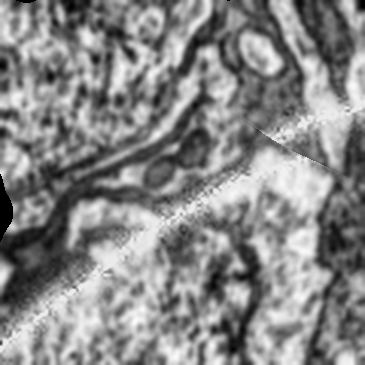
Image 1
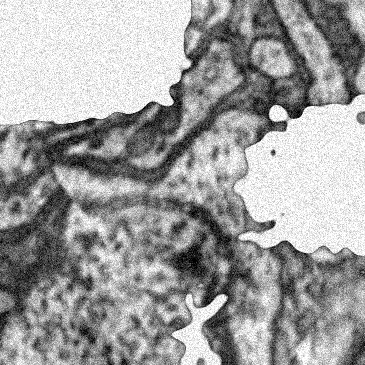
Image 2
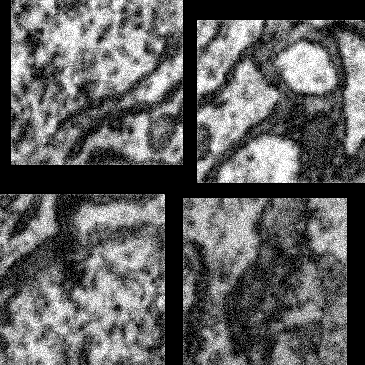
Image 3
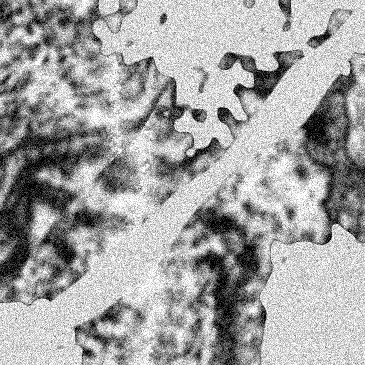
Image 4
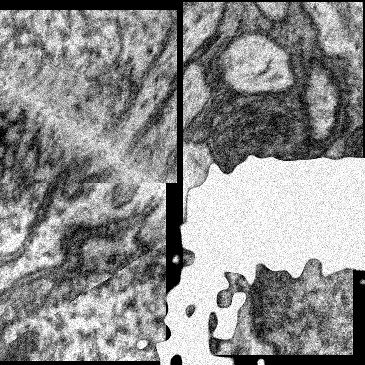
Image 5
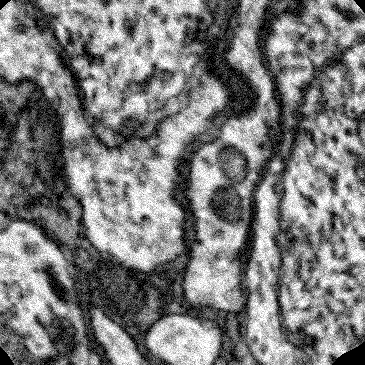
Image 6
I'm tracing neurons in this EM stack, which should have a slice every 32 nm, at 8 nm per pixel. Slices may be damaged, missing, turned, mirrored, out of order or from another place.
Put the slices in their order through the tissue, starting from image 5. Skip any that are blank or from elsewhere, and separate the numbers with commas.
5, 6, 3, 4, 2, 1

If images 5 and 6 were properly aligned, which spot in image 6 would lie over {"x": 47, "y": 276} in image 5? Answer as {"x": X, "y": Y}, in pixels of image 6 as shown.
{"x": 217, "y": 38}

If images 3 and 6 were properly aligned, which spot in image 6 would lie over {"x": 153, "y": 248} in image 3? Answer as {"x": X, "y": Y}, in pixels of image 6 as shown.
{"x": 135, "y": 122}

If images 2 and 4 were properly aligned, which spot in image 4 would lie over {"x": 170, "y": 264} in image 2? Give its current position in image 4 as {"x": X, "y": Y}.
{"x": 191, "y": 273}

